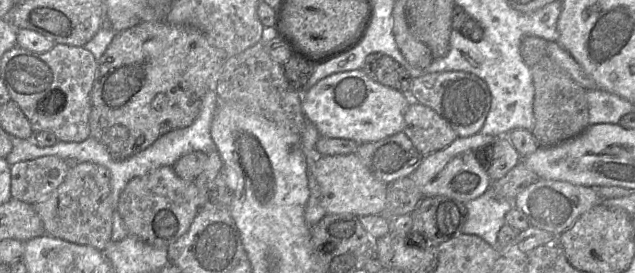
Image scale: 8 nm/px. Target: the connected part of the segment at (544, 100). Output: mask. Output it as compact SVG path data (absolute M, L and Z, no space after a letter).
M527 35L520 44L521 56L530 69L534 85L535 126L532 134L540 147L563 143L578 136L590 125L587 90L549 57L547 43L545 39Z

